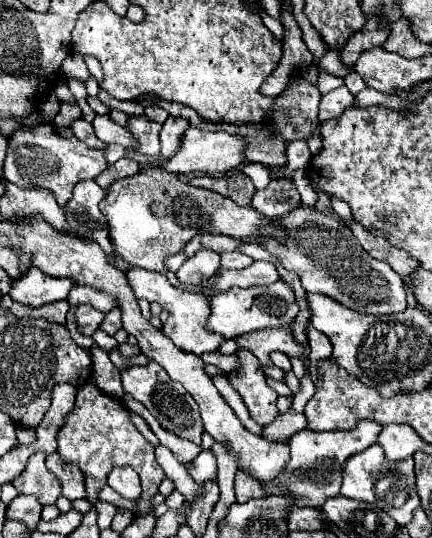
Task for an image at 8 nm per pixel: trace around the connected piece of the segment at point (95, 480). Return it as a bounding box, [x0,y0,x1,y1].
[56,383,166,517]

